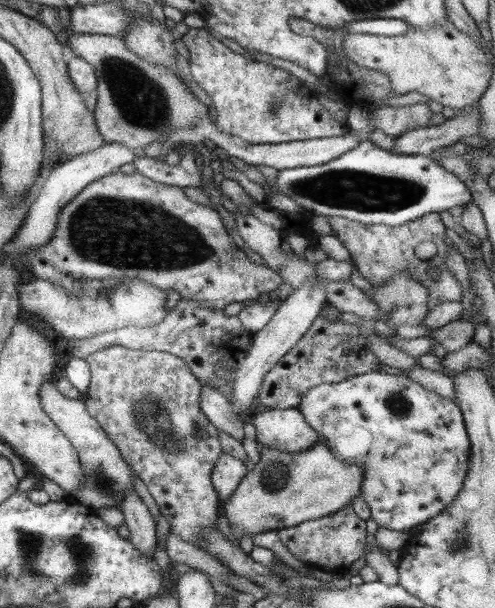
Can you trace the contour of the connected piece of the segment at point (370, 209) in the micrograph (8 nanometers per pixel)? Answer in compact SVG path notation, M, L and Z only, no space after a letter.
M369 140L361 141L359 146L331 160L331 163L282 169L271 187L291 197L313 215L342 216L365 224L394 227L429 213L448 211L455 206L464 207L473 201L469 187L458 176L444 170L437 161L423 155L393 154Z

